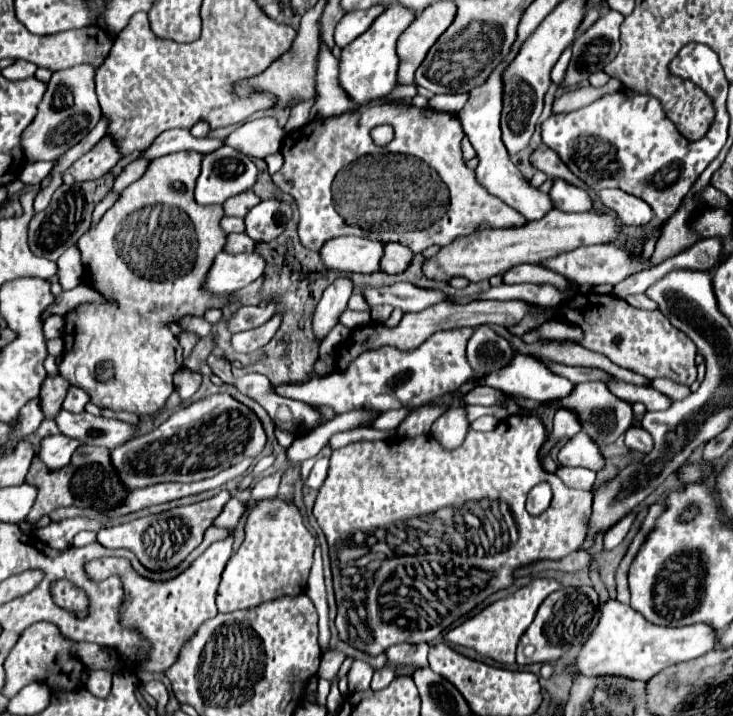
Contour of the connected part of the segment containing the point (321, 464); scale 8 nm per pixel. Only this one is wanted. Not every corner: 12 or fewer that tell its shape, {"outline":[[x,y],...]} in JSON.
{"outline":[[319,459],[311,469],[307,485],[319,489],[327,477],[329,459]]}

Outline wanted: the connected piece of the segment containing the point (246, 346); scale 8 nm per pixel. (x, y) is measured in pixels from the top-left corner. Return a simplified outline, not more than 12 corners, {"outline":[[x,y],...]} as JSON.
{"outline":[[283,313],[265,325],[233,335],[239,353],[255,353],[267,345],[281,325]]}

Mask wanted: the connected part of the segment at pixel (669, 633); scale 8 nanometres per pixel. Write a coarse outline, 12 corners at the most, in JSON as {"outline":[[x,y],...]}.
{"outline":[[611,599],[575,671],[649,681],[713,651],[707,623],[661,627]]}

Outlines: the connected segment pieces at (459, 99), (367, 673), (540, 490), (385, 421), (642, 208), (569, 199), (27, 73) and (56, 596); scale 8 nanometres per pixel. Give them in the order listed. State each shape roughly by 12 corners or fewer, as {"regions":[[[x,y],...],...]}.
{"regions":[[[435,95],[429,107],[459,113],[469,99],[463,95]],[[353,661],[347,677],[351,691],[367,691],[373,667]],[[539,483],[527,497],[527,511],[539,515],[549,507],[551,487]],[[415,407],[387,411],[375,419],[375,429],[395,429]],[[603,189],[599,199],[625,225],[647,225],[651,207],[625,191]],[[555,179],[551,201],[563,211],[593,211],[585,189]],[[17,61],[3,69],[11,81],[27,79],[37,71],[33,63]],[[67,580],[51,585],[55,605],[85,619],[87,593]]]}

